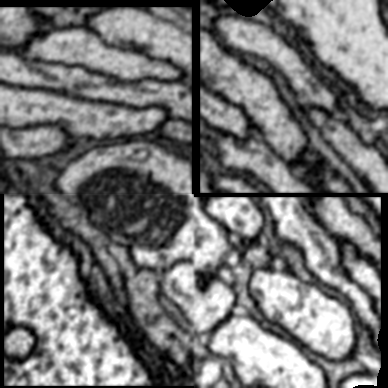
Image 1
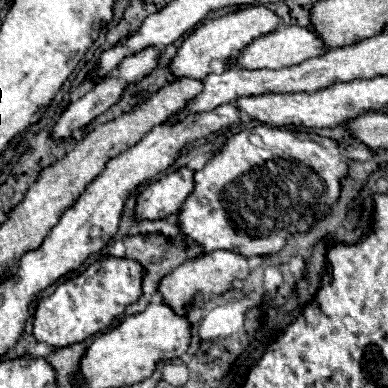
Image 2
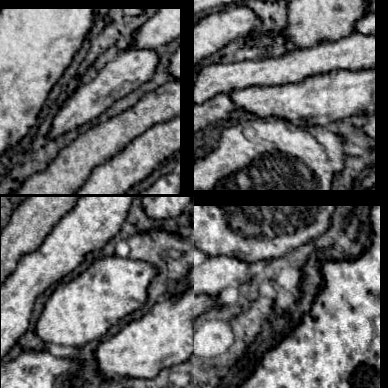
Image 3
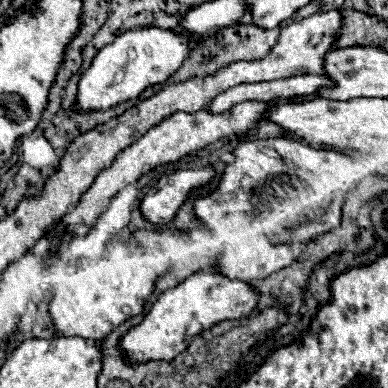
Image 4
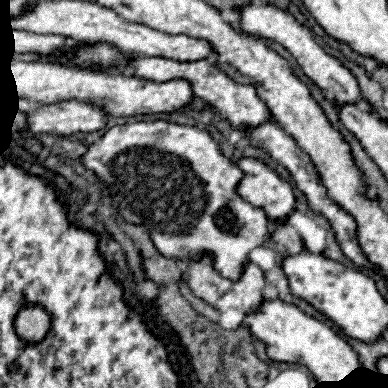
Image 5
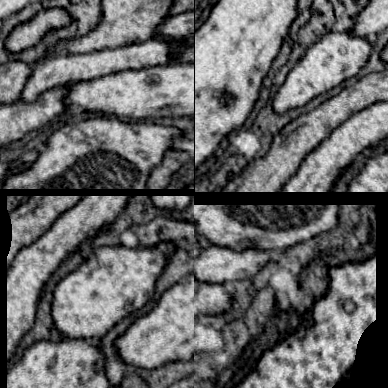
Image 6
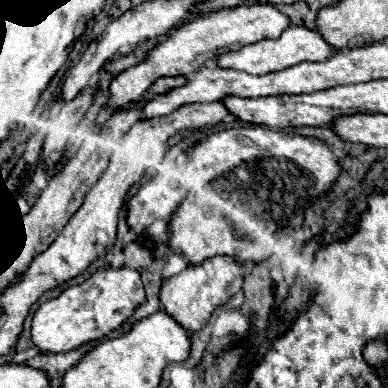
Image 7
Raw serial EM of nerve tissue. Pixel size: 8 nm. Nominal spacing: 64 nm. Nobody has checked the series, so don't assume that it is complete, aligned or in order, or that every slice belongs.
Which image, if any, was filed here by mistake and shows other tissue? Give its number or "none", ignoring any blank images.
none

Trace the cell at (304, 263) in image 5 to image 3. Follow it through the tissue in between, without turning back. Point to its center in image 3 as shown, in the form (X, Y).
(81, 312)

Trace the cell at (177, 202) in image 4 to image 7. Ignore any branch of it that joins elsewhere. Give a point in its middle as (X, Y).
(158, 198)

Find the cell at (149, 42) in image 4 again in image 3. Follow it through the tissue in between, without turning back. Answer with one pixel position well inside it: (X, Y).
(131, 68)

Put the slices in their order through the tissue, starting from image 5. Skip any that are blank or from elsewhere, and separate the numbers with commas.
5, 1, 7, 2, 3, 6, 4

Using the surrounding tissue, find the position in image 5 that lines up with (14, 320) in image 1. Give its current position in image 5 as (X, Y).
(29, 304)

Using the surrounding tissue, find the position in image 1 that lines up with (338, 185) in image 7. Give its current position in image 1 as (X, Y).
(47, 193)

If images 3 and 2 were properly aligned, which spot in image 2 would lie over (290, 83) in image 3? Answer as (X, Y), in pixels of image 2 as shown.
(303, 87)

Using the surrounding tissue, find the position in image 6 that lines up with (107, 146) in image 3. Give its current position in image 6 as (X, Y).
(315, 133)

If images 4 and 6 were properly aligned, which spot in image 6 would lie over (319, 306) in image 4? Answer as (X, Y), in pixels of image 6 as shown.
(317, 303)

